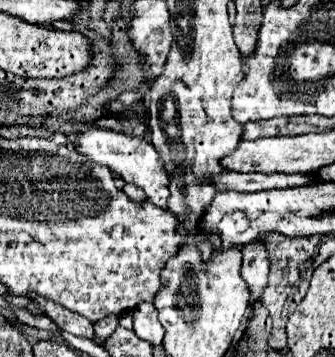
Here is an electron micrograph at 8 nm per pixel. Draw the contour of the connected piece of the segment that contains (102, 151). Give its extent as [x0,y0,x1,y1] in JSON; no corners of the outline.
[74,126,170,206]

